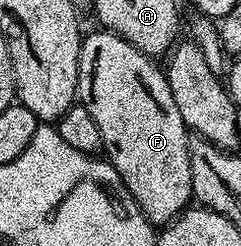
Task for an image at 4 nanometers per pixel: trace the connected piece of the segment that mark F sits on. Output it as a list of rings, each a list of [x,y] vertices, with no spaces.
[[[97,32],[101,33],[93,33],[90,37],[88,34],[81,43],[77,96],[80,104],[87,107],[91,119],[95,119],[95,127],[99,127],[101,136],[101,149],[115,171],[119,171],[119,179],[123,179],[127,191],[131,191],[150,225],[164,227],[190,208],[194,200],[189,158],[190,130],[183,123],[183,115],[179,115],[179,107],[175,107],[164,68],[160,64],[157,66],[154,58],[127,43],[127,39],[118,33]]]

